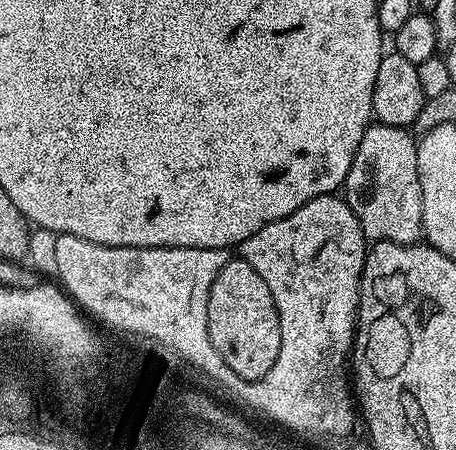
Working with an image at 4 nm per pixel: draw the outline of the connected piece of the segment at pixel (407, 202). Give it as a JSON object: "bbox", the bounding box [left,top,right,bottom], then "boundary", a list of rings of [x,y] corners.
{"bbox":[342,121,422,246],"boundary":[[[373,121],[354,152],[354,164],[342,187],[342,197],[358,216],[365,239],[410,246],[421,241],[422,188],[418,180],[417,139],[402,126]]]}

